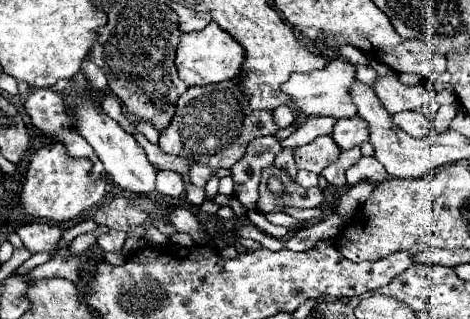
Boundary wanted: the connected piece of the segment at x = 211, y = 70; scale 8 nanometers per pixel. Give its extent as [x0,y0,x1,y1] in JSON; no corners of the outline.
[174,22,244,88]

